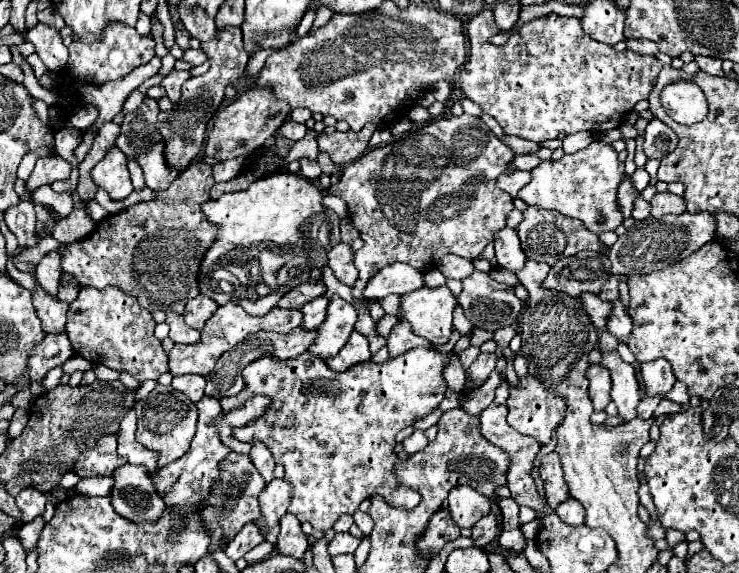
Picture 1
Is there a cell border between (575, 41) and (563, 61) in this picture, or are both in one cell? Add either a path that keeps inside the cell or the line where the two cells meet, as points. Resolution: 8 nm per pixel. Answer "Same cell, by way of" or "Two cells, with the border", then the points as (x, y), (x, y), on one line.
Same cell, by way of (567, 58), (566, 64)

